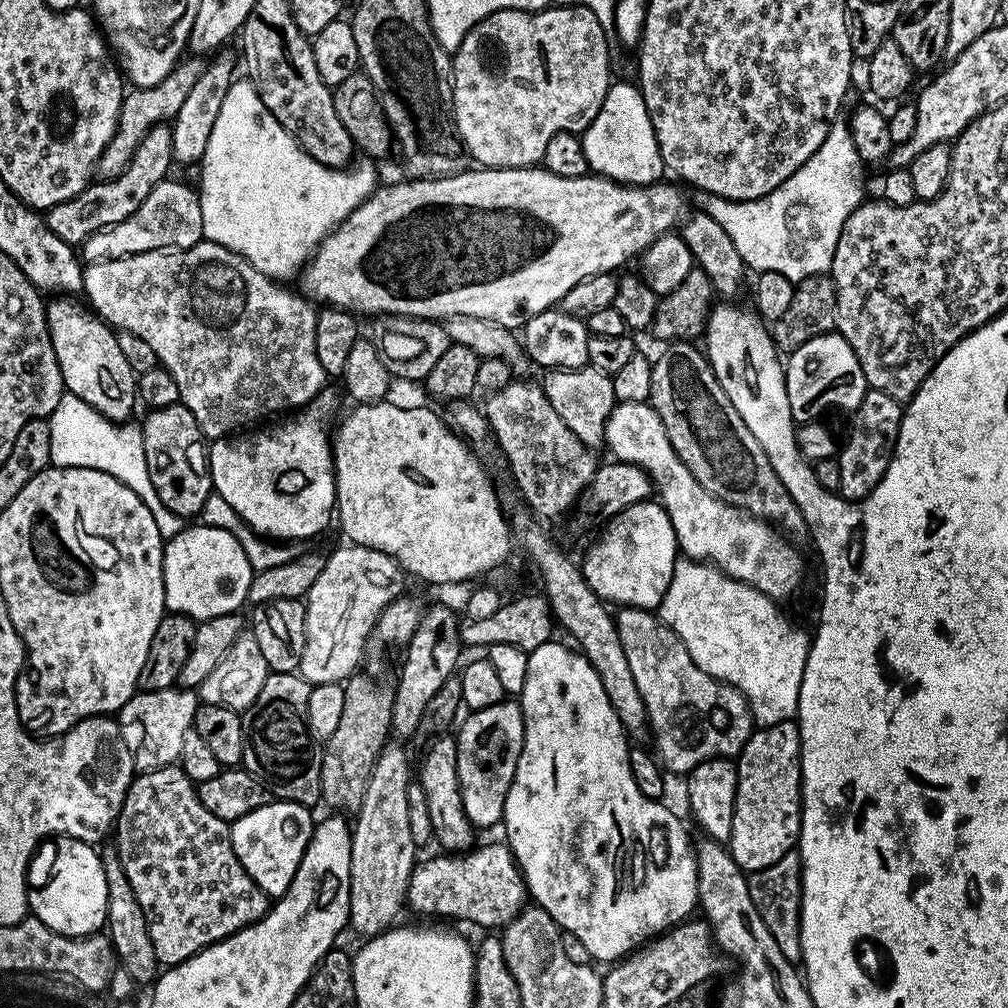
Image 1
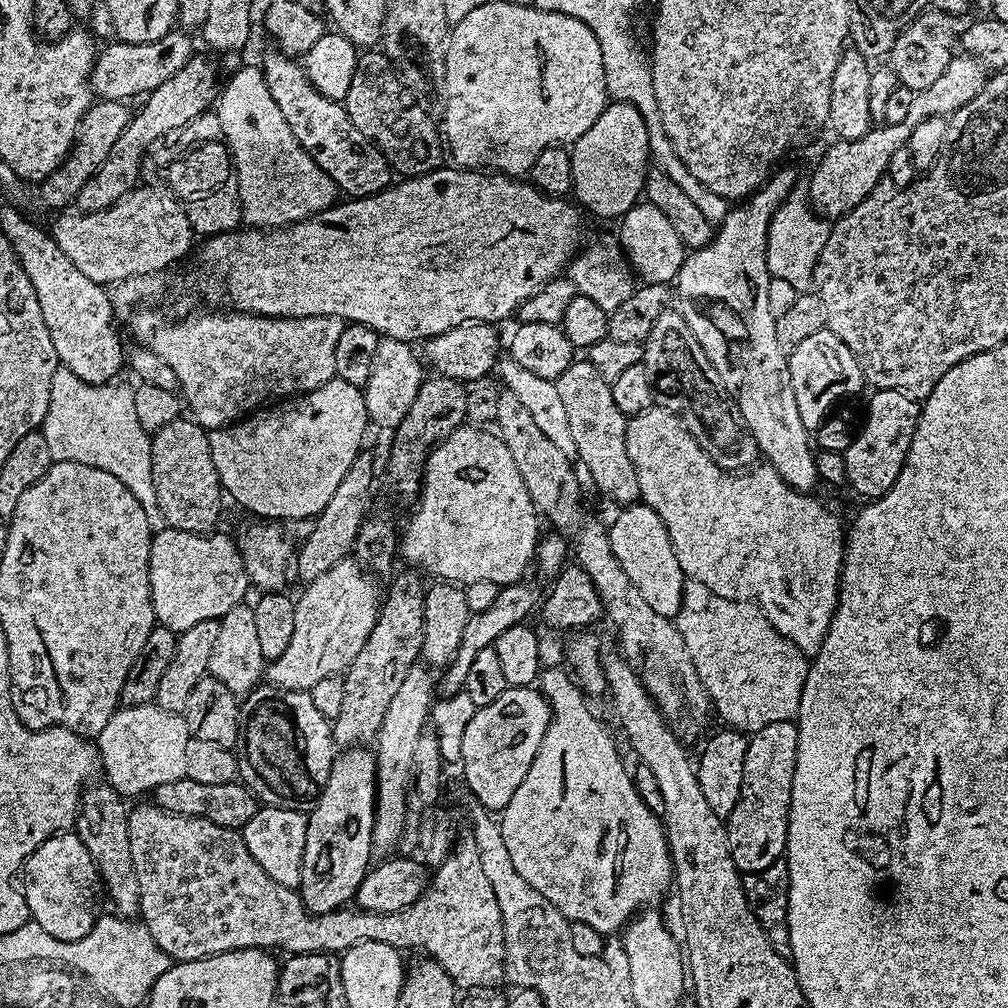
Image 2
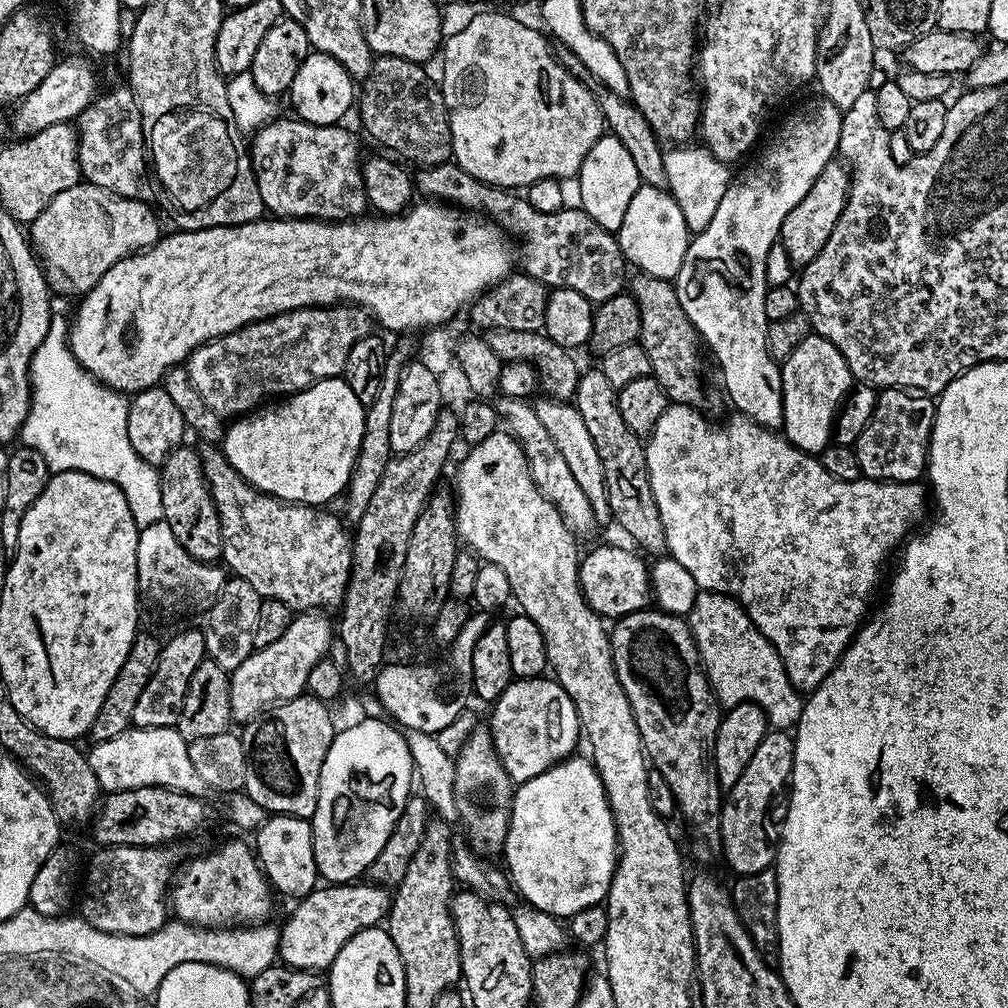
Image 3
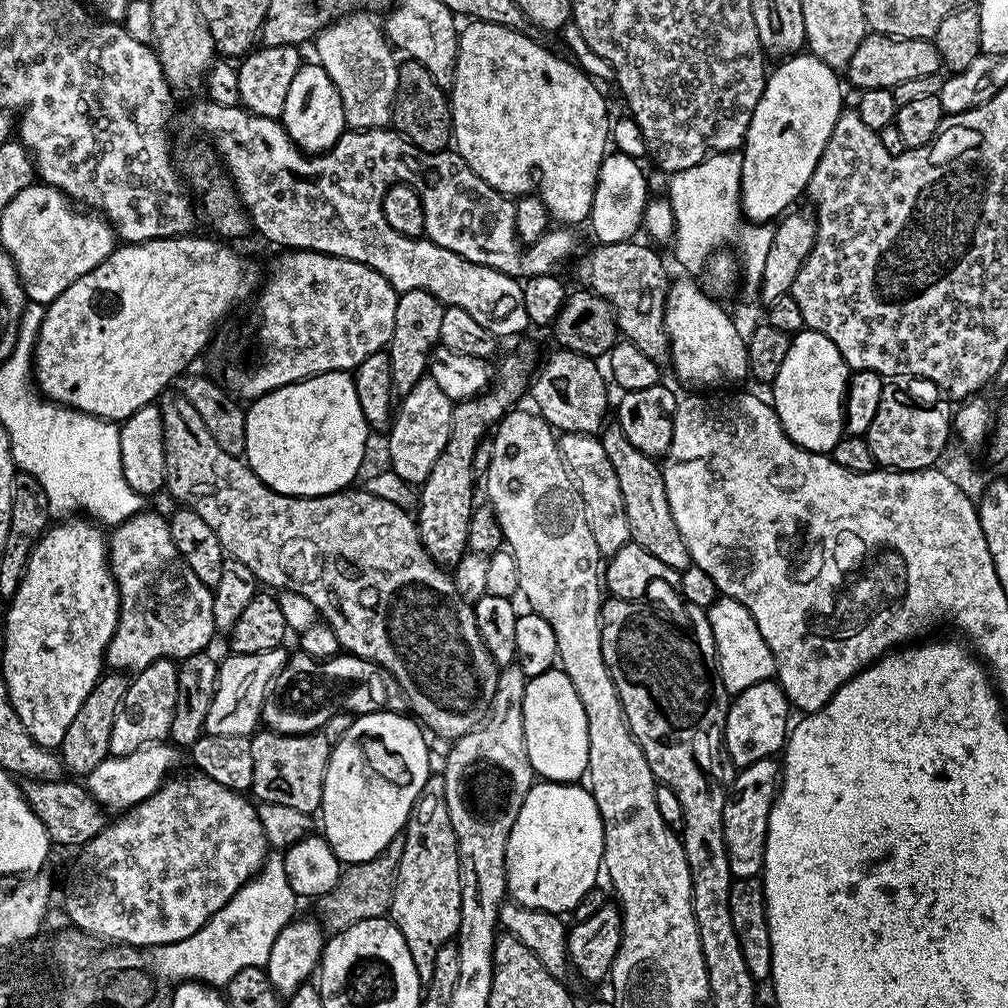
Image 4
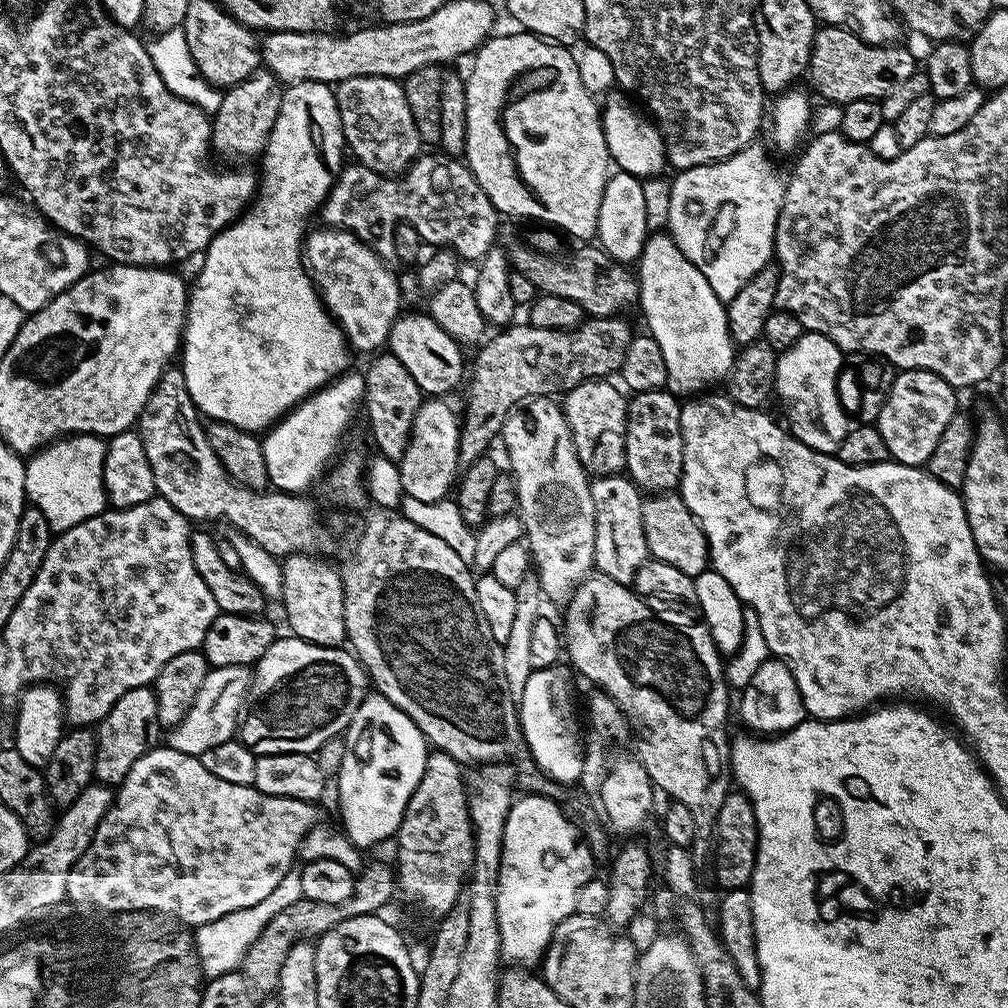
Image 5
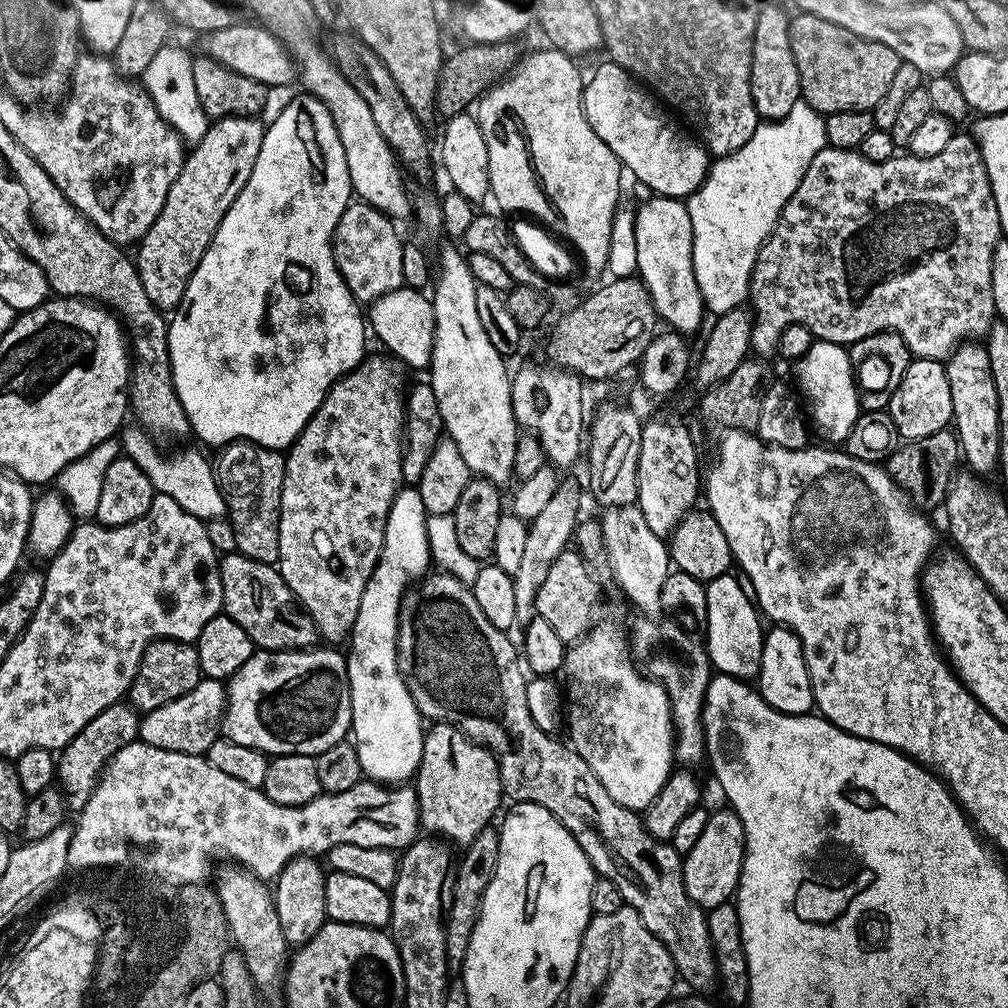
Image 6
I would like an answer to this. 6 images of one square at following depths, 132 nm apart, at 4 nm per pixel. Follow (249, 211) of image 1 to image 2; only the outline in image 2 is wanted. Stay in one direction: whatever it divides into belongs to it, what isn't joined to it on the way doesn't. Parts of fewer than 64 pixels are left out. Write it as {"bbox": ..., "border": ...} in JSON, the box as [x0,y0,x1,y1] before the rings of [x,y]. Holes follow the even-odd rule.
{"bbox":[214,67,338,230],"border":[[[259,67],[238,69],[228,85],[223,85],[214,112],[221,120],[223,139],[232,154],[236,179],[240,181],[242,216],[252,223],[249,225],[277,230],[332,207],[338,196],[336,185],[290,134],[290,126],[286,126],[278,102],[270,98]]]}

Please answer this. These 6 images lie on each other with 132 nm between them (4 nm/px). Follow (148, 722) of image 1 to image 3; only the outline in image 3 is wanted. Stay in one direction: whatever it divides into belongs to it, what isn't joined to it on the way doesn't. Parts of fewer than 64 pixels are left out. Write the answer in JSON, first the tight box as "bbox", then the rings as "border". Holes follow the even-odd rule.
{"bbox":[86,726,211,799],"border":[[[130,726],[114,738],[96,742],[87,749],[86,755],[98,782],[107,785],[111,791],[134,790],[138,786],[162,786],[185,792],[192,797],[205,799],[211,789],[202,782],[198,770],[190,763],[188,741],[175,728],[138,728]]]}

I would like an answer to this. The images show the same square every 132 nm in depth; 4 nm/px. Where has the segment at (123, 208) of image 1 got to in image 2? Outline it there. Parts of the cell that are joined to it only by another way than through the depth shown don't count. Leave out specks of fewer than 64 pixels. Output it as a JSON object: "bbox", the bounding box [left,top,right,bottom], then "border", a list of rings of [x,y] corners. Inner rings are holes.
{"bbox":[74,54,218,212],"border":[[[200,54],[193,55],[191,60],[174,74],[174,78],[166,78],[162,86],[143,97],[144,105],[140,113],[129,119],[126,130],[118,134],[118,142],[114,142],[114,150],[102,162],[102,166],[92,175],[90,182],[78,190],[74,204],[81,212],[104,212],[114,207],[123,196],[128,195],[137,187],[140,176],[140,155],[151,146],[155,140],[163,138],[167,132],[179,133],[192,120],[197,119],[209,111],[210,105],[217,99],[218,84],[216,88],[216,68]]]}

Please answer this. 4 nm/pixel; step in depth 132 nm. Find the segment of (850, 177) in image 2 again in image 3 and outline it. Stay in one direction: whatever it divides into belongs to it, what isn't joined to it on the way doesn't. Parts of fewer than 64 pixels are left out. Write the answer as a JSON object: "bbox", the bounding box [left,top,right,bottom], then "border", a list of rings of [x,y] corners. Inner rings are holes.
{"bbox":[780,162,850,266],"border":[[[833,162],[814,178],[814,186],[806,190],[806,198],[786,214],[786,222],[782,222],[780,240],[788,260],[797,266],[809,264],[814,257],[820,253],[822,246],[826,246],[826,238],[834,234],[834,226],[838,226],[838,218],[848,201],[848,185],[850,183],[850,172],[843,163]]]}

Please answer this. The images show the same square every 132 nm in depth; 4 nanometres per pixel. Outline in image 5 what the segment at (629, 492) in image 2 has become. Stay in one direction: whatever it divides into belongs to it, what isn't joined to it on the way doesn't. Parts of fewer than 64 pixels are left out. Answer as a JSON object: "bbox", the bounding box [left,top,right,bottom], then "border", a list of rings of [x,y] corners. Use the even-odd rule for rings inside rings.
{"bbox":[642,495,709,578],"border":[[[649,495],[642,506],[642,526],[646,530],[646,546],[651,559],[666,562],[666,566],[674,566],[682,570],[682,574],[693,578],[709,571],[708,539],[696,521],[696,515],[680,495]]]}

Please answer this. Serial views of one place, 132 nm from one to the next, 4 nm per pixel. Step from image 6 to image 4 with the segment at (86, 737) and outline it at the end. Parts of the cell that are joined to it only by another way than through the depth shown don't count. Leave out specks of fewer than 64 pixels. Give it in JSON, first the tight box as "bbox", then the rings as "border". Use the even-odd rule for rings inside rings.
{"bbox":[110,660,178,756],"border":[[[155,660],[141,672],[135,673],[114,718],[114,730],[110,730],[111,755],[129,756],[148,744],[167,741],[170,722],[174,720],[174,702],[178,702],[177,661]]]}

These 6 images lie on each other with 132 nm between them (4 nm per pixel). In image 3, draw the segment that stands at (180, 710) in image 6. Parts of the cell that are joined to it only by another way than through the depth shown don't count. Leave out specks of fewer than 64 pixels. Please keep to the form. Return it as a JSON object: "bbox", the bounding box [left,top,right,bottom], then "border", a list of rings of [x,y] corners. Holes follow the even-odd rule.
{"bbox":[230,614,334,722],"border":[[[324,614],[293,615],[290,626],[278,642],[270,646],[257,648],[230,673],[230,710],[233,721],[247,722],[259,716],[266,708],[282,700],[293,700],[308,687],[310,670],[319,660],[329,655],[334,637],[334,624]],[[240,720],[240,721],[239,721]]]}

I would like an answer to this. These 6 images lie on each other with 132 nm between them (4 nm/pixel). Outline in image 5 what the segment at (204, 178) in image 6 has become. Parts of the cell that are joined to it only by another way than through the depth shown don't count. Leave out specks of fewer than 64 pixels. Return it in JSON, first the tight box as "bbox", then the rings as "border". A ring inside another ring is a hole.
{"bbox":[211,70,282,160],"border":[[[267,70],[254,73],[249,80],[236,84],[224,92],[222,106],[211,117],[213,153],[221,152],[224,156],[236,160],[239,156],[256,156],[263,153],[274,130],[274,122],[278,118],[282,85],[276,76]]]}

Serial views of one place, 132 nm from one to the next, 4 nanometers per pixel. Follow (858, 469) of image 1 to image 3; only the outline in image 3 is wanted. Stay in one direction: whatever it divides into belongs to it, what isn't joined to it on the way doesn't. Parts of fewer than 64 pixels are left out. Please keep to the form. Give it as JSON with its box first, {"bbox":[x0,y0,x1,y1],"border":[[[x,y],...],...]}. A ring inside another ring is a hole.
{"bbox":[854,388,936,482],"border":[[[886,388],[877,395],[874,414],[862,430],[854,445],[858,454],[858,466],[862,466],[862,477],[866,480],[893,480],[916,482],[925,475],[928,463],[928,443],[936,417],[936,400],[931,395],[907,388]]]}

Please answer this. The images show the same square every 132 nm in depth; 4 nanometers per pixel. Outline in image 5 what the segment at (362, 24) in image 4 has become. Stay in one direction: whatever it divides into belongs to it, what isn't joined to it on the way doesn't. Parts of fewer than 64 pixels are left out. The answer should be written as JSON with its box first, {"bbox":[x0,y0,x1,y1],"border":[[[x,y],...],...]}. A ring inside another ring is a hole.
{"bbox":[334,76,422,176],"border":[[[359,76],[343,80],[334,91],[345,145],[355,155],[355,161],[381,176],[403,175],[422,152],[403,85],[385,76]]]}

